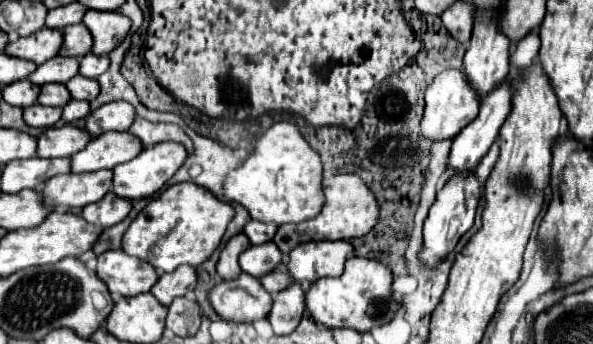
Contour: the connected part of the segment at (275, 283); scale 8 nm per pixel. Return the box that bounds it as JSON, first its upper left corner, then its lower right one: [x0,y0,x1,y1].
[260,263,292,295]

